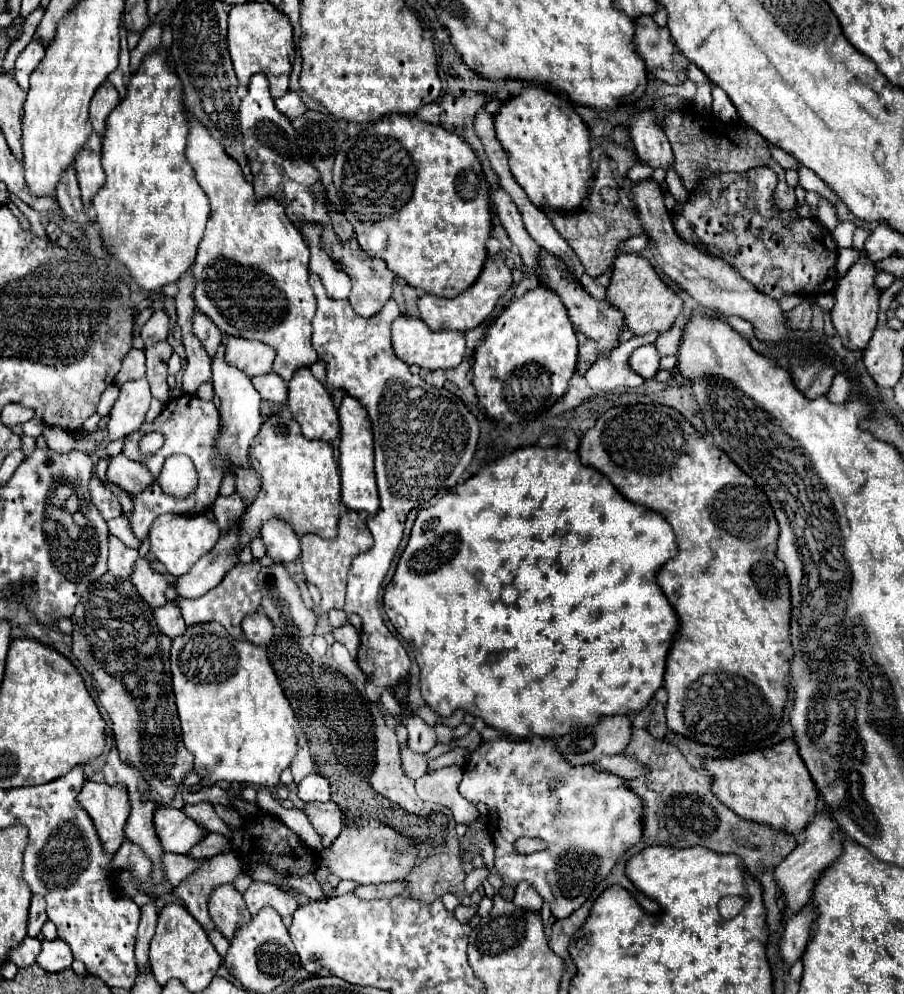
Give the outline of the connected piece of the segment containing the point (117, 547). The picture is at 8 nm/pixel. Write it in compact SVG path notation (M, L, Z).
M109 536L109 560L107 560L107 570L113 574L117 580L129 580L133 572L133 564L137 562L137 550L127 548L121 540L115 536Z

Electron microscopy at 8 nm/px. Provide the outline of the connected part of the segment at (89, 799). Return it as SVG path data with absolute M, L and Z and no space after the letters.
M85 782L77 800L89 812L95 822L103 848L115 854L125 838L123 828L129 816L129 796L123 786Z

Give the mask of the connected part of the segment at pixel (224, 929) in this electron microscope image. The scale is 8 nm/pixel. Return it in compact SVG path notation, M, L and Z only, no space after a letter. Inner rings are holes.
M223 884L211 894L209 916L215 922L217 930L227 940L233 940L239 926L251 920L251 914L247 912L243 896L231 884Z

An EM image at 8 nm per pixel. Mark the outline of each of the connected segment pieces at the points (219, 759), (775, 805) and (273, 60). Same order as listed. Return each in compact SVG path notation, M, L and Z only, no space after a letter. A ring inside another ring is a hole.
M199 624L199 626L191 626L185 630L183 636L173 640L171 646L171 674L173 674L173 692L175 692L175 704L177 704L177 712L179 712L179 720L181 720L181 730L183 730L183 742L185 748L189 752L193 752L195 756L195 772L203 778L209 780L209 784L215 784L219 780L227 780L227 782L245 782L245 784L255 784L255 786L277 786L279 784L279 774L291 764L295 752L297 752L297 736L295 736L295 728L297 728L297 716L293 712L293 708L289 706L283 688L279 686L279 680L269 664L267 652L247 640L237 640L233 636L227 634L227 630L221 624Z
M793 738L767 750L743 752L731 758L703 758L703 768L711 774L711 792L715 792L715 798L741 818L797 834L815 816L817 790Z
M247 2L233 6L229 12L229 28L227 28L227 50L231 54L231 62L235 74L241 84L249 84L249 78L257 72L263 72L269 80L269 90L273 98L279 98L287 92L289 74L295 58L293 46L293 28L273 4L269 2Z

